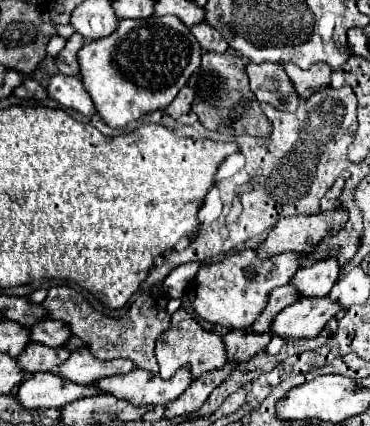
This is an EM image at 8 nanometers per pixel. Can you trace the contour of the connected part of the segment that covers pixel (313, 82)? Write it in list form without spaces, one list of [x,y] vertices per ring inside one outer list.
[[[285,64],[283,68],[303,98],[309,98],[315,90],[321,90],[321,88],[331,84],[331,72],[333,70],[327,64],[315,64],[309,70],[301,70],[295,64]]]

